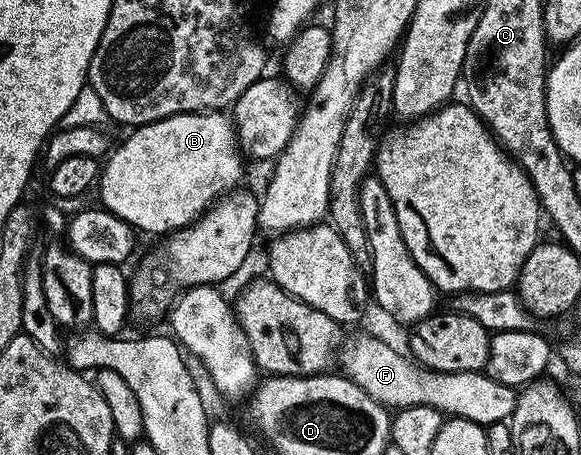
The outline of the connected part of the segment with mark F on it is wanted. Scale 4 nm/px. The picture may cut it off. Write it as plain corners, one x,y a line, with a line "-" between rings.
361,335
340,350
339,363
343,365
344,376
389,409
431,406
442,414
471,419
486,427
512,418
517,405
517,393
512,386
491,380
484,372
435,372
421,368
403,355
377,337

